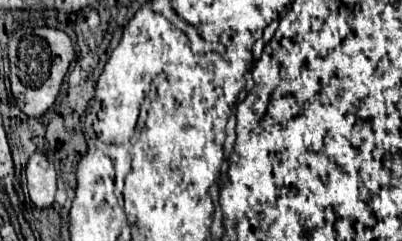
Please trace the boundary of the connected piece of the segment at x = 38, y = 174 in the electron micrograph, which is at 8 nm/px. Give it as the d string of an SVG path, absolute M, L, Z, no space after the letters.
M32 153L24 167L24 175L30 201L36 207L50 207L54 203L54 193L56 193L56 169L46 159L46 155Z

